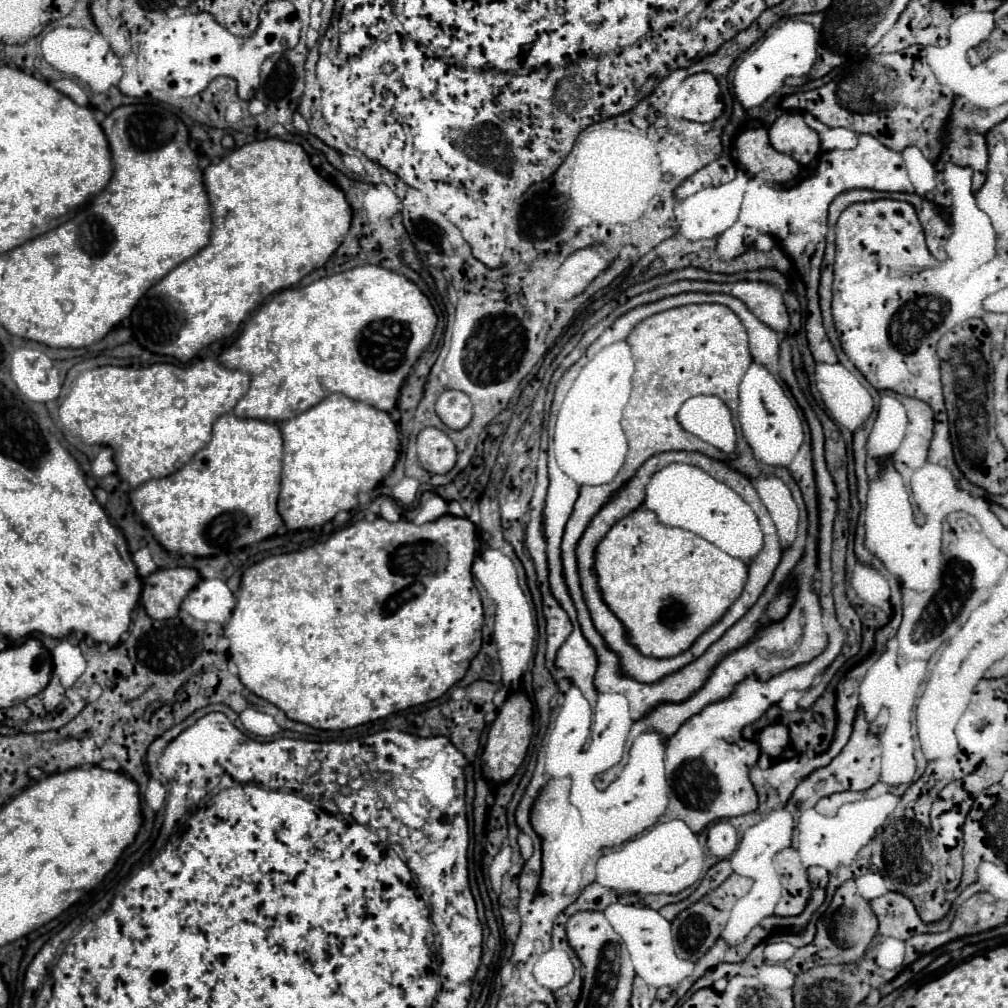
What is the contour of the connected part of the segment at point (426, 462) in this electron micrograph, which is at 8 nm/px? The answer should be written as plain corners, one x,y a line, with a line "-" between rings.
424,428
418,434
418,460
432,474
446,474
456,464
454,442
438,428

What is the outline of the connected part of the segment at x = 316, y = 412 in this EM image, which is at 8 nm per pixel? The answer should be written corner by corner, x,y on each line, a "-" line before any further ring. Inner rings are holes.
330,394
314,408
302,412
292,420
282,422
280,430
284,436
284,460
278,512
288,530
322,526
332,520
340,510
352,510
358,504
358,494
374,490
374,486
390,474
398,460
398,426
394,424
390,414
370,404
352,400
344,394

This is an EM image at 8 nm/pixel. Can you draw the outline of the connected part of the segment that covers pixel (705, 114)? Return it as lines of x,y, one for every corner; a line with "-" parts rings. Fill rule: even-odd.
710,72
688,76
668,102
668,114
694,122
716,120
724,110
720,86

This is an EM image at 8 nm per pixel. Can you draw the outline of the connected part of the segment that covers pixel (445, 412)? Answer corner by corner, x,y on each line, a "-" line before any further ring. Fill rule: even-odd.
444,390
436,400
436,414
448,428
462,430
472,420
472,402
464,392

